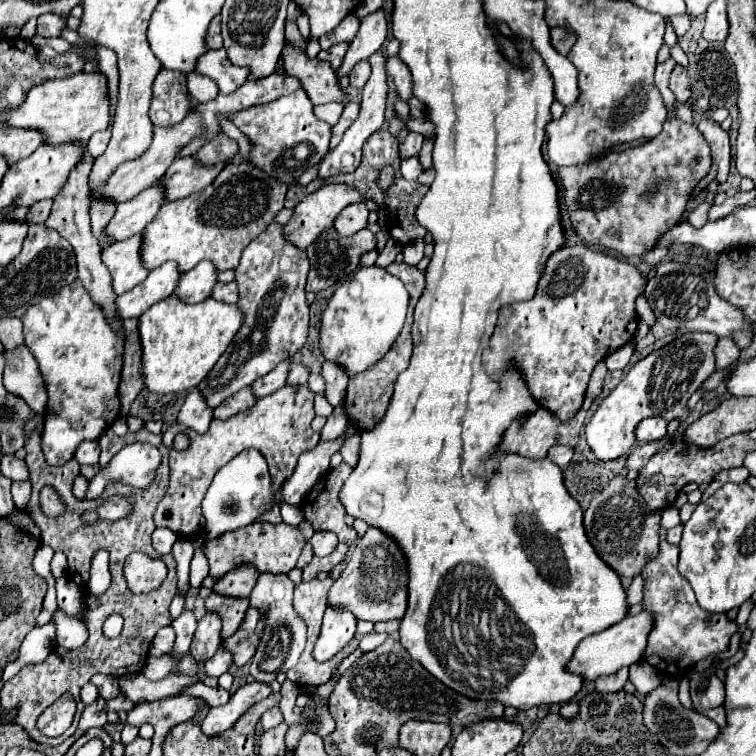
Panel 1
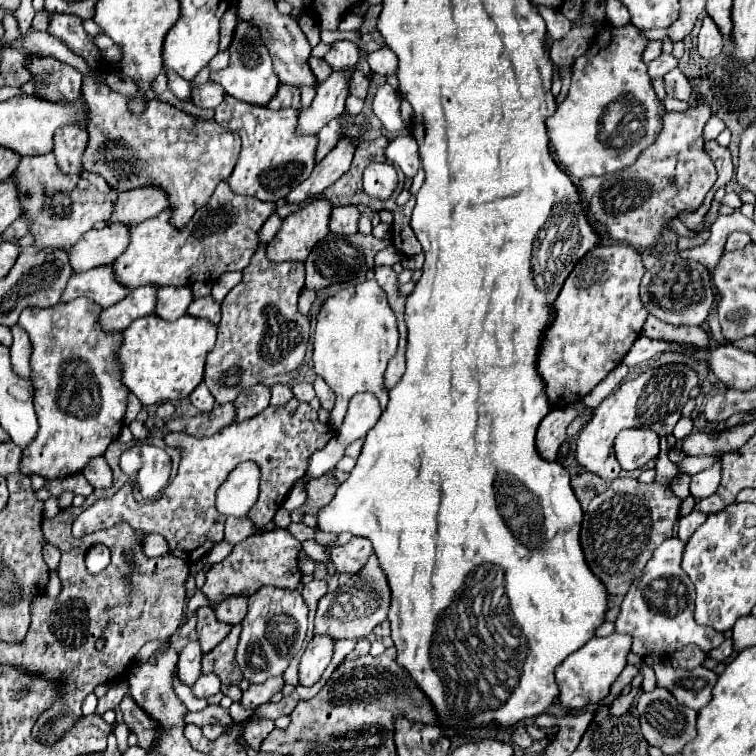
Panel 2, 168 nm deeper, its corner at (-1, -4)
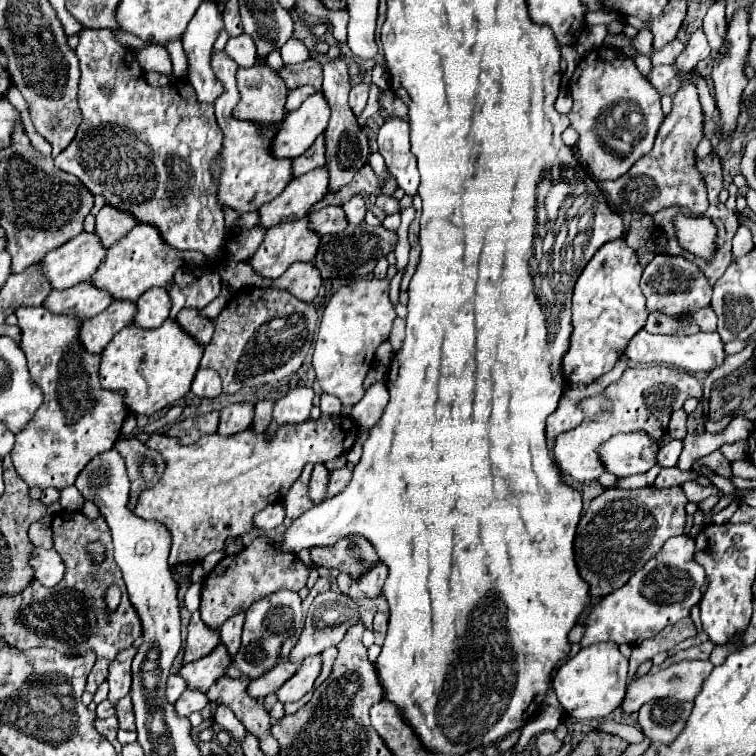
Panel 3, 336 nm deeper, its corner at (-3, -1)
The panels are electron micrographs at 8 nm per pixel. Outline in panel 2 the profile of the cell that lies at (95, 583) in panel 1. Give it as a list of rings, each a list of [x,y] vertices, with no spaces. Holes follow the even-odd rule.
[[[93,545],[87,553],[87,569],[91,573],[99,573],[109,565],[109,549],[105,545]]]

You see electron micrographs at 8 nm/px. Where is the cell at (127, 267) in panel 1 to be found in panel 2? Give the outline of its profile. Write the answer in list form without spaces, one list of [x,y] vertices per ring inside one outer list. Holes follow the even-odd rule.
[[[97,267],[85,273],[77,273],[69,279],[61,301],[69,303],[77,297],[87,297],[91,301],[95,301],[97,305],[101,305],[103,309],[119,303],[121,299],[125,299],[125,295],[129,293],[129,289],[125,289],[123,285],[119,285],[115,281],[113,275],[113,267]]]

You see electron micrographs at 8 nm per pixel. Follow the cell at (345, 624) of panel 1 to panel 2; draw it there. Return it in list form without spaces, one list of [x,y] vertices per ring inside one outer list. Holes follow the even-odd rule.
[[[327,635],[313,637],[299,661],[299,685],[303,687],[315,685],[321,679],[323,671],[327,669],[331,655],[333,655],[333,639]]]

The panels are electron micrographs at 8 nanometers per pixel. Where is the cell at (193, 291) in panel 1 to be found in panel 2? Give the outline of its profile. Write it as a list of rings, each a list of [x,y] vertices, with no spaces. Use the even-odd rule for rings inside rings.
[[[159,287],[155,295],[157,295],[155,315],[169,321],[175,321],[181,315],[185,315],[189,303],[193,301],[189,287]]]

